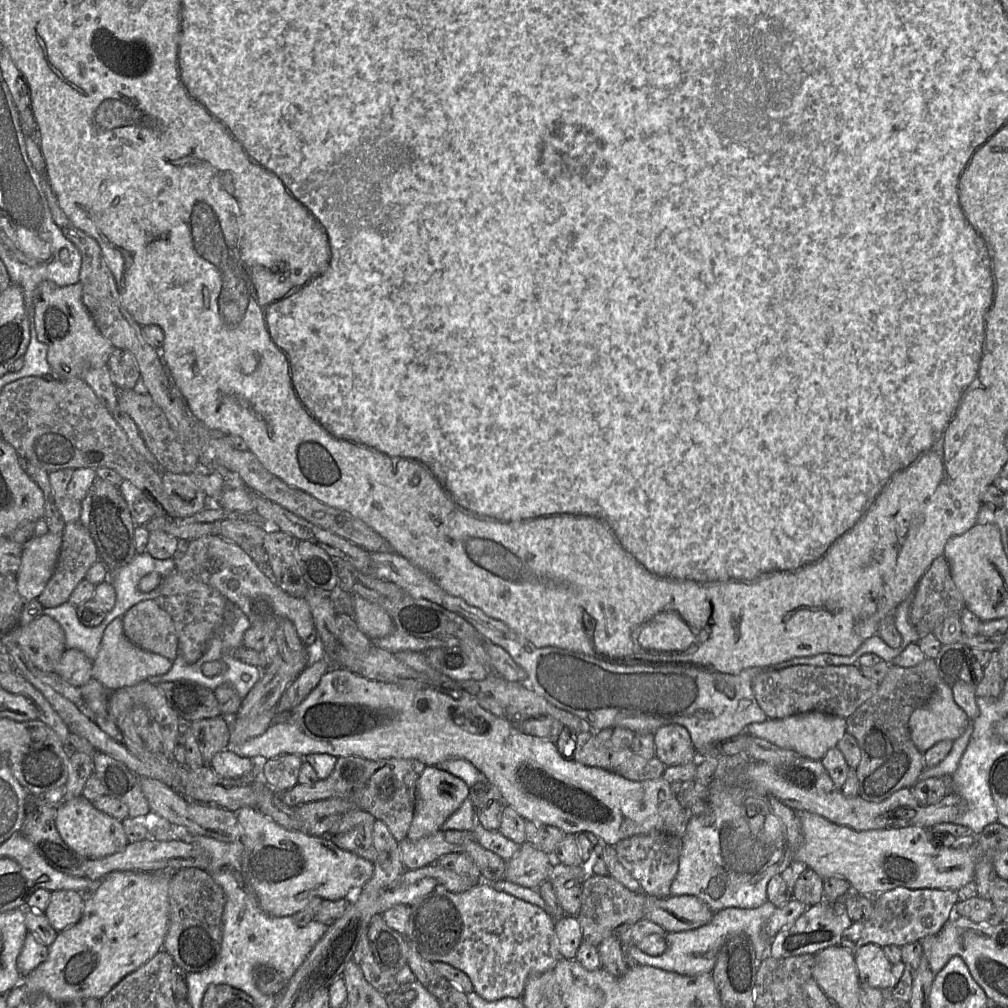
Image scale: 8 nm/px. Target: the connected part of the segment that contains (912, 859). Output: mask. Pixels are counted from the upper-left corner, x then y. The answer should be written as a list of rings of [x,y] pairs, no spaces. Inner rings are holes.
[[[798,811],[802,839],[793,860],[803,862],[822,879],[845,878],[853,892],[877,896],[897,887],[960,890],[974,880],[972,847],[955,849],[937,843],[929,829],[920,826],[856,831],[826,818]]]

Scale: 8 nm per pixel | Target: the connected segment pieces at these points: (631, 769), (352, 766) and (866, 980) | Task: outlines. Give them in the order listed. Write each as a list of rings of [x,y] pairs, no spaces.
[[[589,729],[577,735],[573,758],[583,765],[602,768],[632,781],[659,778],[667,767],[656,756],[645,759],[636,755],[630,748],[605,748],[598,744],[594,731]]]
[[[358,756],[338,757],[334,769],[326,779],[319,779],[312,785],[297,784],[279,794],[288,807],[301,804],[341,798],[350,801],[357,808],[382,821],[397,842],[402,841],[411,825],[415,800],[416,784],[426,765],[416,759],[396,759],[373,761]]]
[[[866,944],[854,955],[860,983],[886,993],[891,984],[892,964],[883,949],[876,944]]]

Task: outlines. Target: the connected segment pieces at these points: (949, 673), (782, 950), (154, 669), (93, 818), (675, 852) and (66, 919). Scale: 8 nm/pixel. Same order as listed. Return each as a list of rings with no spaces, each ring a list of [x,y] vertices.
[[[963,644],[942,645],[934,660],[940,679],[950,687],[957,681],[977,687],[983,679],[984,667]]]
[[[843,900],[835,902],[820,901],[811,905],[807,910],[792,924],[785,926],[773,938],[767,955],[776,958],[787,958],[802,954],[812,954],[820,952],[829,947],[839,945],[843,932],[853,924],[847,914]]]
[[[114,619],[105,629],[100,648],[92,666],[92,679],[98,681],[108,691],[133,686],[149,677],[166,674],[172,662],[160,655],[146,652],[131,643],[123,632],[123,619]]]
[[[83,796],[63,801],[57,806],[56,828],[62,840],[78,854],[88,859],[103,858],[125,849],[129,843],[122,822],[97,810]]]
[[[663,832],[638,834],[619,841],[614,849],[618,861],[638,881],[641,891],[658,898],[671,896],[671,884],[679,869],[680,838]]]
[[[53,891],[44,914],[51,926],[59,933],[80,920],[85,899],[85,895],[77,891]]]

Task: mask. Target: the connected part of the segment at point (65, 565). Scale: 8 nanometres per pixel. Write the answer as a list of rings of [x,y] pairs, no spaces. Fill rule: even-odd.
[[[80,521],[66,523],[56,567],[44,590],[36,600],[43,608],[53,608],[68,602],[75,587],[86,578],[88,570],[97,561],[97,549],[88,528]]]

